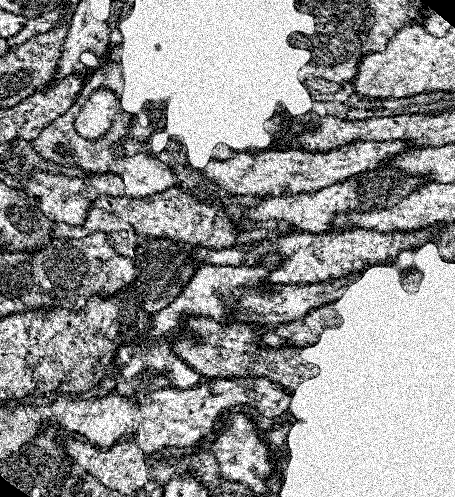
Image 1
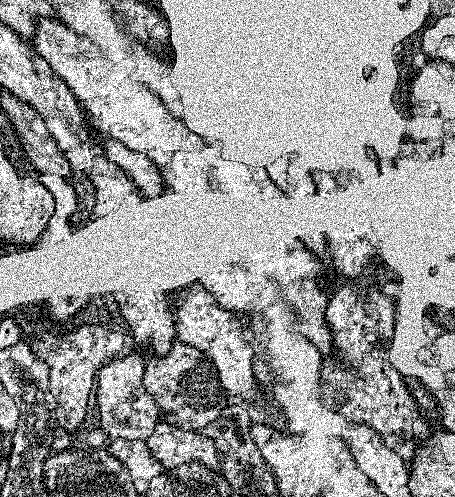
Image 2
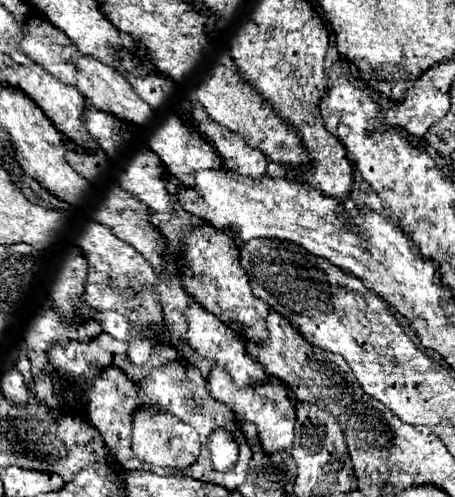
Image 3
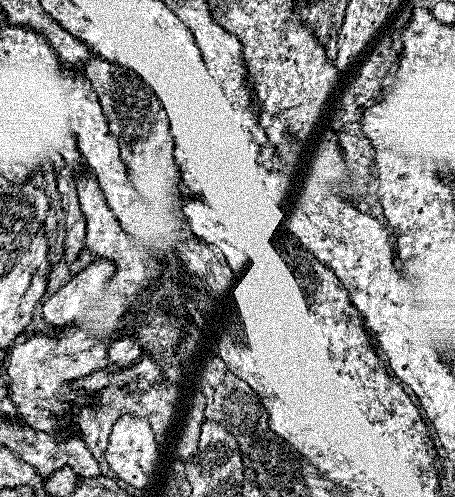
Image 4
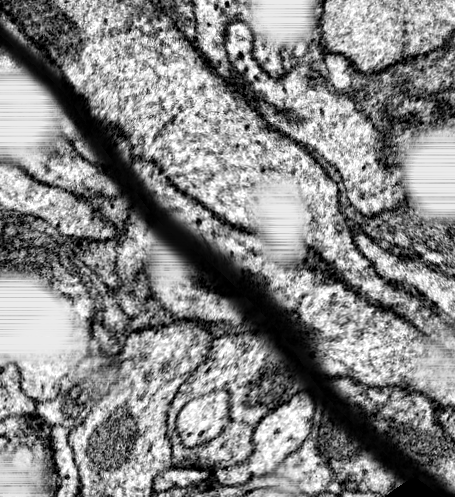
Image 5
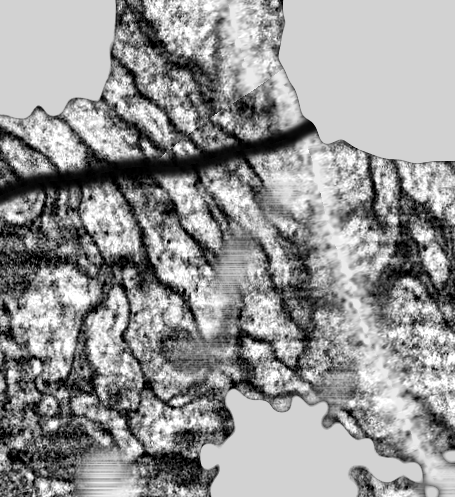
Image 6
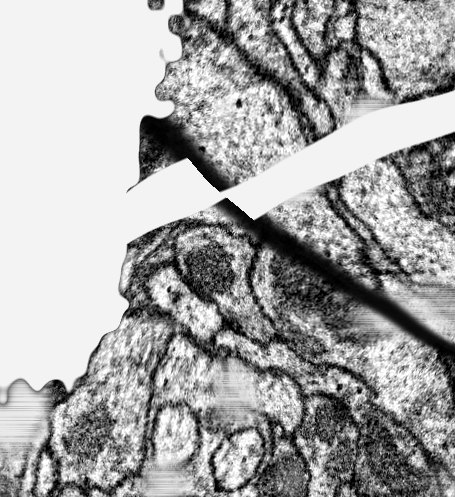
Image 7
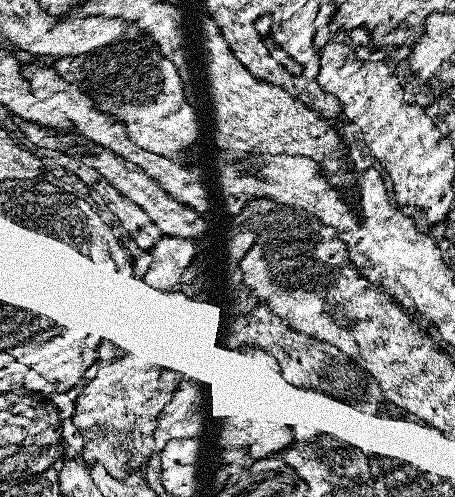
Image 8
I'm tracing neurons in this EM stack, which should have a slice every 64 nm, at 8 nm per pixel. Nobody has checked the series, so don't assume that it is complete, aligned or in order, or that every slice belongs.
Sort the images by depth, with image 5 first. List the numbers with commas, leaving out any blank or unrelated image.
5, 7, 8, 4, 3, 1, 6, 2

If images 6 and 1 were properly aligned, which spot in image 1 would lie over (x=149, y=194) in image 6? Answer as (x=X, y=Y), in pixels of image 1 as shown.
(x=302, y=180)

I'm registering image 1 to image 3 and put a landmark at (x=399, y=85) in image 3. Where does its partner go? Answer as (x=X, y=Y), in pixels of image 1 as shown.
(x=275, y=450)

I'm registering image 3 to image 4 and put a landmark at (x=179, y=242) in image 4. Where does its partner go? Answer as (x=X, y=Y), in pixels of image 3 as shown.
(x=164, y=225)

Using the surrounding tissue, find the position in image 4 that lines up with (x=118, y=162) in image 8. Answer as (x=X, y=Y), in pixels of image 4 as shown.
(x=85, y=166)

